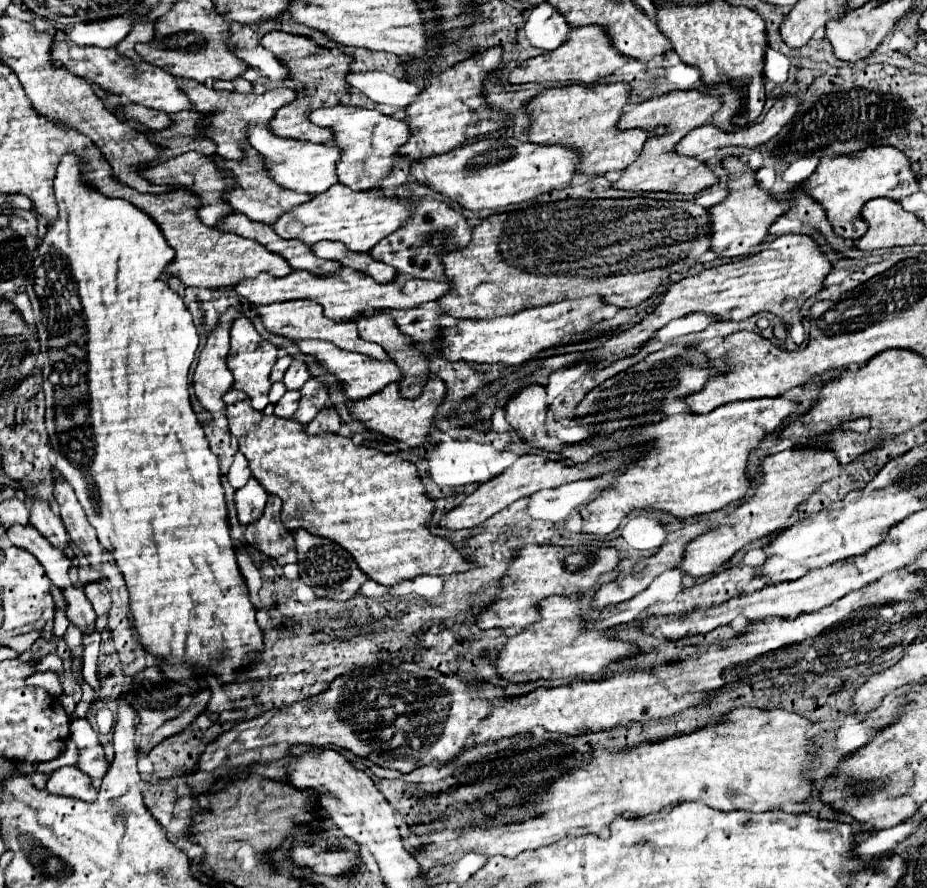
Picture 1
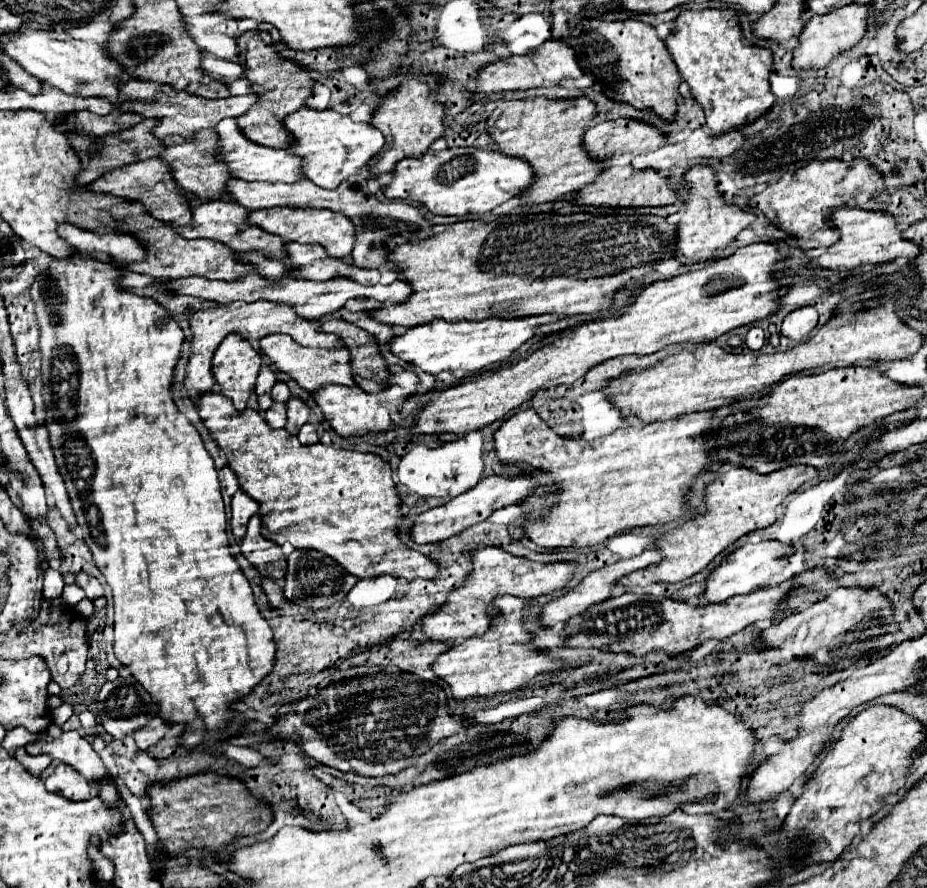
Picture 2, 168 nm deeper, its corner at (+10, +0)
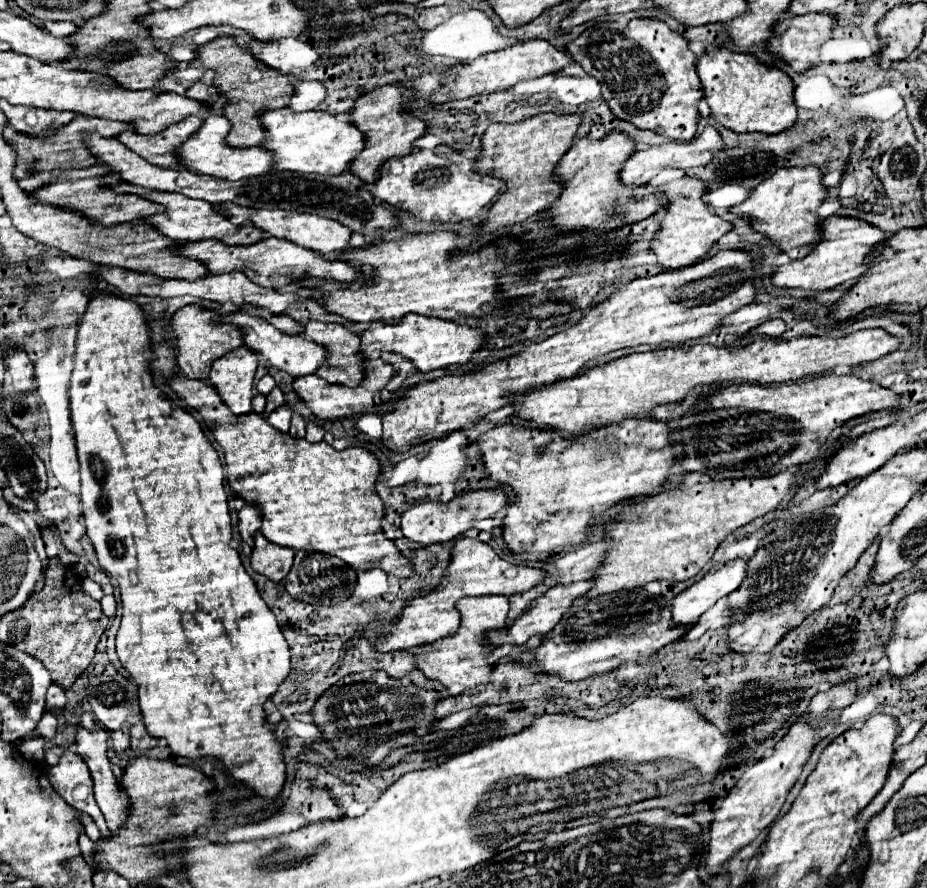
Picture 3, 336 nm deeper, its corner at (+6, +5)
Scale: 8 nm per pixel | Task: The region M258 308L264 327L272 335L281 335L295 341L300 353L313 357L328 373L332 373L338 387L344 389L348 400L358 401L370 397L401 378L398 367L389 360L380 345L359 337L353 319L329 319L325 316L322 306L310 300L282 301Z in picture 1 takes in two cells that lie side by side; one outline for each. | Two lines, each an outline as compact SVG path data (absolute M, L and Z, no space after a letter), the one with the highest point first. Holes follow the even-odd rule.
M291 300L261 305L258 308L258 314L261 321L263 321L264 327L272 335L281 335L295 342L304 339L320 339L333 343L334 346L339 347L339 349L345 349L348 352L363 353L363 355L379 361L389 360L386 351L380 345L365 341L359 337L357 326L353 319L329 319L325 316L322 306L318 302Z
M304 339L295 342L300 353L313 357L328 373L332 373L338 382L338 387L344 389L348 400L358 401L370 397L377 391L385 389L386 385L398 382L401 378L398 367L390 360L376 360L363 353L348 352L339 349L333 343L320 339Z

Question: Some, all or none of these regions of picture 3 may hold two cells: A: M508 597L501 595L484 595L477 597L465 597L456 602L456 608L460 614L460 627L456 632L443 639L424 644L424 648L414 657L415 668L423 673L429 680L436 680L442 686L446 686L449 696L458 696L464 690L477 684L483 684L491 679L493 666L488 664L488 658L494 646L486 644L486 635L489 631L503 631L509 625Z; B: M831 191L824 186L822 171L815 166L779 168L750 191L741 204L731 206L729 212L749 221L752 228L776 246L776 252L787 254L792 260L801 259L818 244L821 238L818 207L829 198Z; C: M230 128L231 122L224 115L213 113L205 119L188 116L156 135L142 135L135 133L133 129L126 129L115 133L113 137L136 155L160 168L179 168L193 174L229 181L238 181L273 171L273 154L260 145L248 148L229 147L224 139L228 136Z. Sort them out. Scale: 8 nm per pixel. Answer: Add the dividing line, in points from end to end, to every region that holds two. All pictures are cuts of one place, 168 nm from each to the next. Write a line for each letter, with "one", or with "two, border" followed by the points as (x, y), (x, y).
A: one
B: one
C: two, border (203, 119), (197, 129), (174, 150), (178, 167)

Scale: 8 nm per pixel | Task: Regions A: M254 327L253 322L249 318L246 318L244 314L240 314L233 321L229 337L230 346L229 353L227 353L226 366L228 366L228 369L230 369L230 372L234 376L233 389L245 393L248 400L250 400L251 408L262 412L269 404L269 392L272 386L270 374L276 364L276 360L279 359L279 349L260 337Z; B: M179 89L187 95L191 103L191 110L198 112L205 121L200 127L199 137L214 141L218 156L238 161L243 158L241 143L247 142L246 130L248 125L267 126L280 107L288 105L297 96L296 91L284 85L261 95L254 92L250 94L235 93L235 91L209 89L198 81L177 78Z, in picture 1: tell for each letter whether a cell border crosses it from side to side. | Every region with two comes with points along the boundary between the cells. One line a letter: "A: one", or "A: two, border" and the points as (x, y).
A: one
B: one

